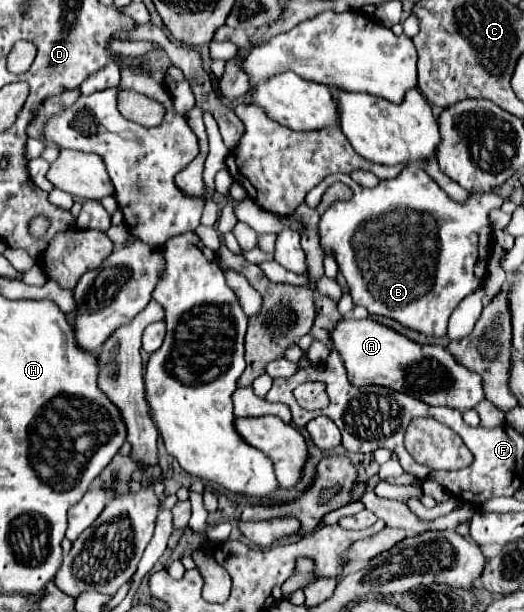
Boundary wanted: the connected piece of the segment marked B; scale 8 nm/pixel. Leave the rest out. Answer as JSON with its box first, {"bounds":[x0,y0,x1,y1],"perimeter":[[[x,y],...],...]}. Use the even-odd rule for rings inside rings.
{"bounds":[305,165,505,337],"perimeter":[[[407,165],[395,179],[381,181],[373,189],[357,185],[343,173],[329,175],[307,193],[305,203],[309,207],[317,207],[325,189],[333,185],[333,181],[349,185],[353,189],[353,197],[349,201],[335,201],[327,207],[319,221],[319,235],[323,251],[331,249],[337,255],[337,265],[347,279],[353,303],[363,305],[369,315],[391,317],[403,327],[415,329],[427,337],[443,337],[447,333],[447,321],[453,309],[483,285],[493,241],[489,213],[499,209],[505,199],[499,193],[489,191],[471,193],[465,201],[455,201],[445,195],[445,191],[441,191],[419,165]],[[481,233],[489,233],[489,239],[483,241]]]}

